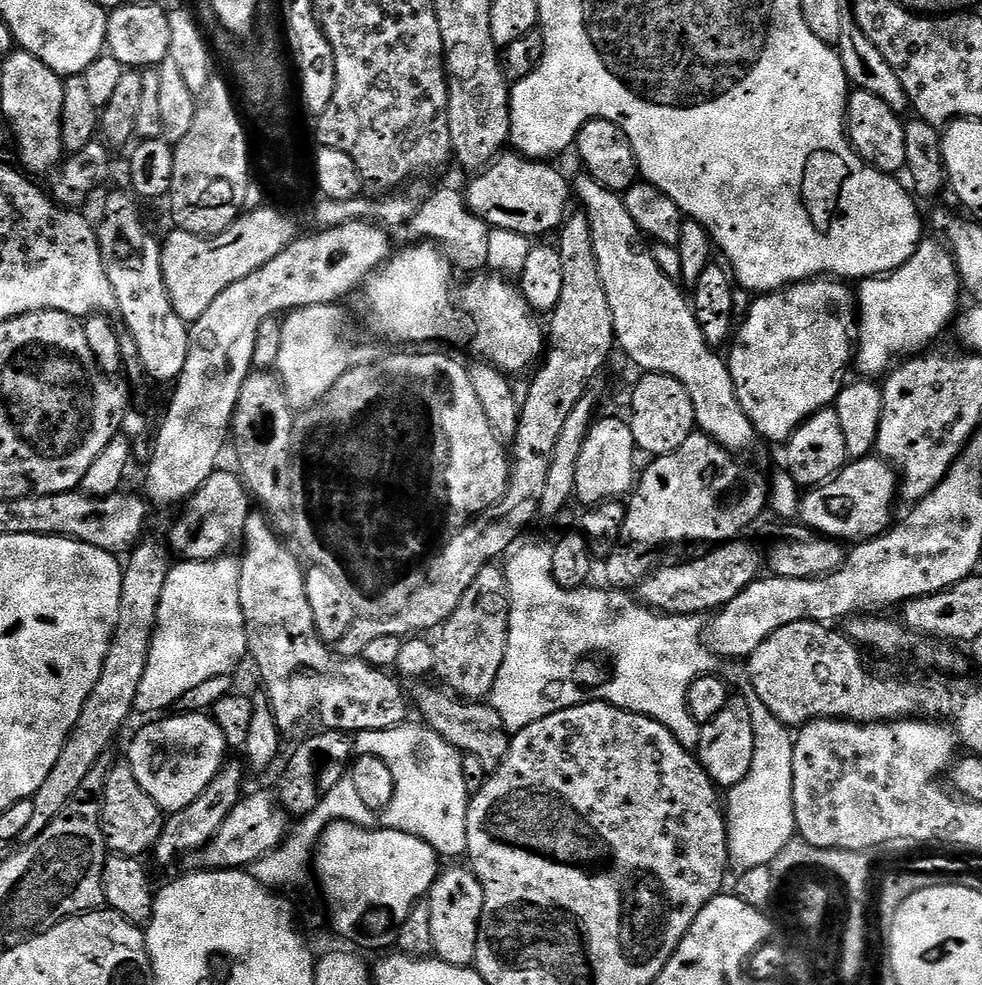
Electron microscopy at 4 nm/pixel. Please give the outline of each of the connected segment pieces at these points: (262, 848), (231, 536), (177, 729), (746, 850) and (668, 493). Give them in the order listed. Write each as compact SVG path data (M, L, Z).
M270 791L245 795L230 810L226 822L218 826L216 837L206 847L191 857L191 867L196 870L244 870L255 860L274 851L288 836L290 816L278 803L277 797Z
M217 470L179 509L180 517L172 528L170 548L184 560L217 560L231 544L241 543L246 518L250 515L250 493L235 471Z
M202 712L172 715L153 719L156 720L153 724L138 729L126 756L126 762L134 770L134 778L138 778L142 790L158 802L165 814L180 812L190 806L190 802L194 802L194 798L214 782L218 770L226 762L224 752L229 751L222 730L211 715Z
M749 691L746 699L750 706L750 723L753 725L754 733L754 757L750 764L750 771L746 774L746 778L742 782L738 783L732 789L729 789L727 793L728 804L726 800L725 819L728 826L728 860L729 867L736 872L743 872L748 869L758 868L762 866L771 865L772 860L781 853L782 848L790 842L792 838L797 835L796 831L796 819L794 818L794 806L793 806L793 746L795 741L793 740L791 731L787 725L781 722L780 719L774 718L774 714L770 714L770 710L766 710L766 706L762 706L762 698L758 698L758 694L754 694Z
M699 430L686 438L678 450L649 459L645 468L643 465L627 501L618 546L603 561L604 572L613 584L611 587L635 589L650 575L654 566L661 563L660 556L676 552L679 548L688 548L691 544L727 544L737 539L743 528L750 527L763 514L764 508L766 512L769 481L758 469L740 460L743 459L737 458Z

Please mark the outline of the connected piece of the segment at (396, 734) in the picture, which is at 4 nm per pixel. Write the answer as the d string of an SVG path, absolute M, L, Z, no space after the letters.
M405 722L395 724L386 730L370 730L355 737L355 751L359 755L373 755L380 758L390 768L394 778L394 794L388 806L381 811L381 825L385 828L398 829L400 832L414 834L429 844L441 857L463 857L468 850L466 842L466 822L468 821L468 801L462 772L462 753L452 748L440 735L419 723Z

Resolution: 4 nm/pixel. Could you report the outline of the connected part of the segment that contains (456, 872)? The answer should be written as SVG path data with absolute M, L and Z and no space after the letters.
M445 867L437 876L426 902L430 906L430 931L434 938L432 950L435 959L459 968L469 967L476 959L478 930L484 905L484 887L471 867Z

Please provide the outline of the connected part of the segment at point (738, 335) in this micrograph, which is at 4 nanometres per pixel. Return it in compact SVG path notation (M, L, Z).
M836 278L789 284L787 288L757 295L748 308L748 317L741 324L739 321L726 359L738 402L742 402L742 410L746 410L761 441L783 445L802 422L809 420L815 412L835 405L841 388L849 379L848 368L850 372L854 345L858 340L858 296L847 287L851 288Z

